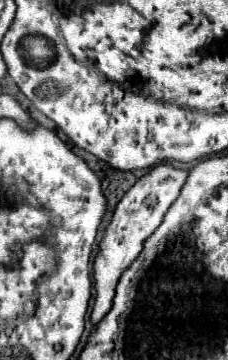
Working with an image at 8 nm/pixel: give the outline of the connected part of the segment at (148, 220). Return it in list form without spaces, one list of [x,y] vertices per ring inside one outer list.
[[[158,164],[154,166],[146,176],[142,176],[118,202],[110,224],[104,230],[104,238],[98,248],[98,256],[94,260],[94,286],[96,286],[96,302],[92,310],[92,324],[102,320],[102,316],[110,310],[114,288],[120,278],[120,274],[132,264],[132,260],[142,252],[144,240],[158,228],[158,222],[162,222],[166,210],[170,204],[178,198],[182,186],[186,184],[188,170],[176,168],[172,164]]]

